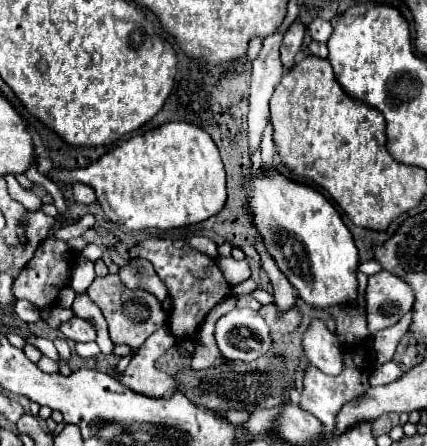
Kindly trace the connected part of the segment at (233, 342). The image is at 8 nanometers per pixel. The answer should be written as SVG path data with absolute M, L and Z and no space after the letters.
M233 309L215 325L215 341L219 351L233 361L255 361L271 349L271 333L267 323L251 309Z

